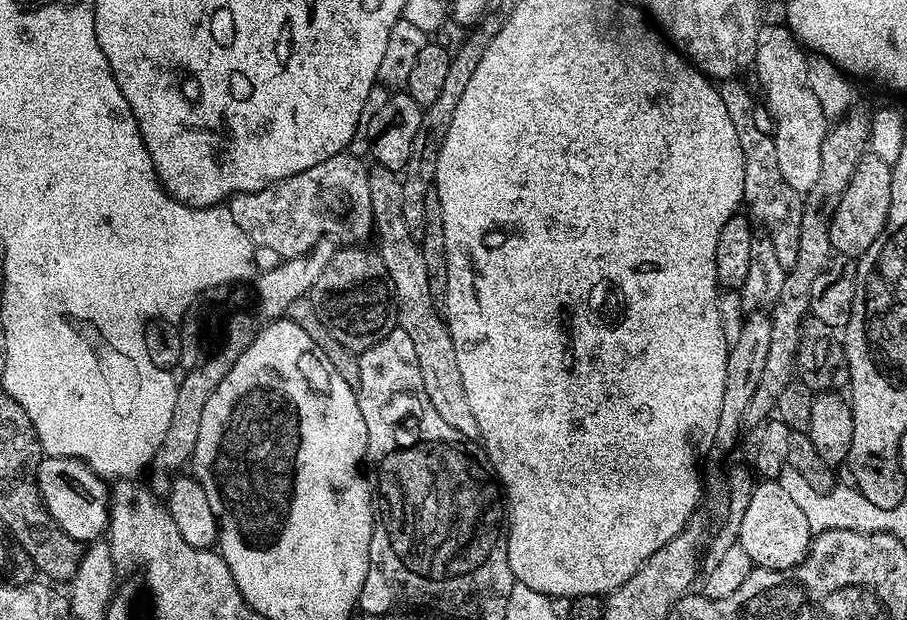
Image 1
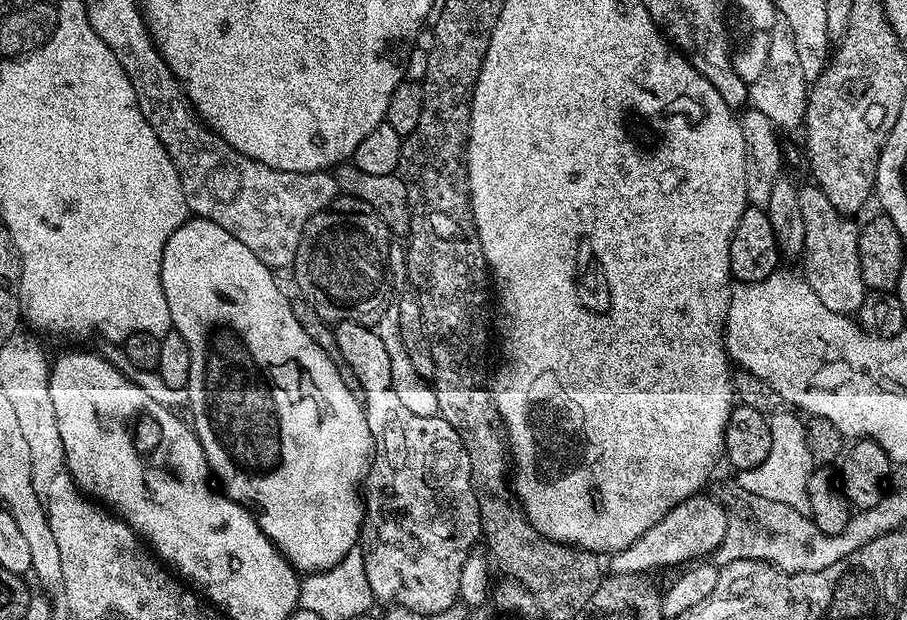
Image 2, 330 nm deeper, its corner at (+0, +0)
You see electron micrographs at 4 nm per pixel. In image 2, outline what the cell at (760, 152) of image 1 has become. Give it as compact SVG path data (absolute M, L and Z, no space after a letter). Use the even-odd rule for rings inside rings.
M815 183L803 185L798 194L802 218L806 222L806 242L802 253L806 286L822 298L826 310L845 314L859 313L866 295L862 266L858 258L860 224L851 215L838 211Z

